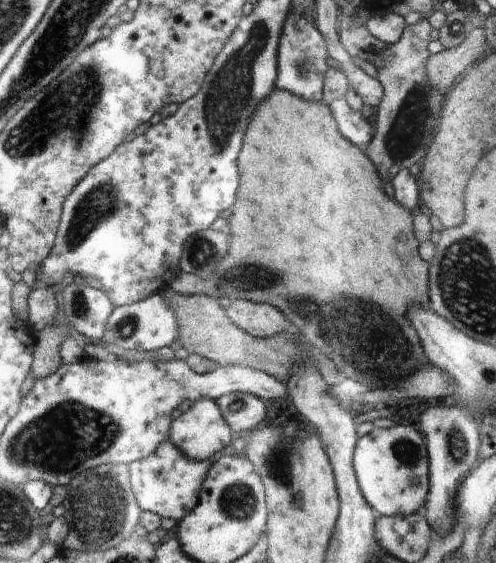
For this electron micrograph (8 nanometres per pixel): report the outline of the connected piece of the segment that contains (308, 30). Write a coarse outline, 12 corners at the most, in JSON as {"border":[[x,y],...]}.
{"border":[[288,16],[275,89],[322,102],[327,42]]}

